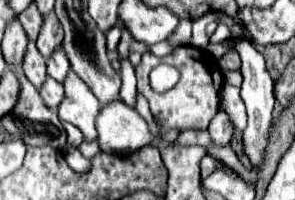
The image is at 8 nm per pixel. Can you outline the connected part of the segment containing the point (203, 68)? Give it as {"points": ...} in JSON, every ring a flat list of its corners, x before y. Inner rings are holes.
{"points":[[179,46,173,54,169,54,165,58,157,58,157,56,147,52,147,54,143,54,141,64,135,68,135,74,137,74,137,90,149,100,151,112,159,118,163,128,181,128,181,130,201,128,201,130,207,130,211,118,219,112,219,90,223,86,223,74,221,74,217,60,211,58,205,50,193,48,193,46],[159,62,173,64,181,72,179,84,167,94,157,94,149,86,149,72]]}

